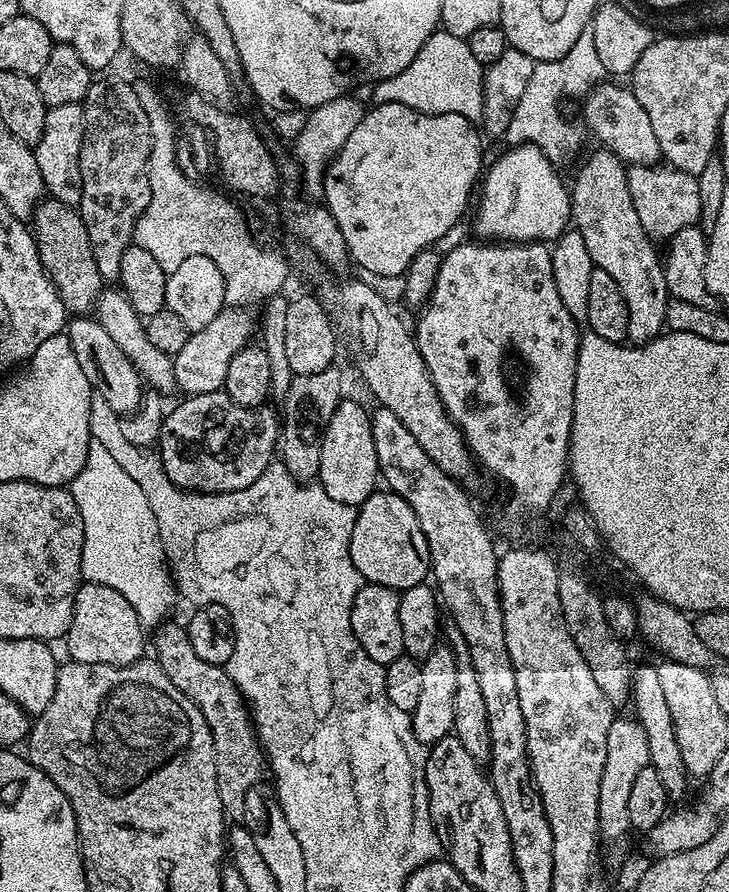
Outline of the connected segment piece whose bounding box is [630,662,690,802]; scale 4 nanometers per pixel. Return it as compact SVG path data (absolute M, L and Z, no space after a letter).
M655 663L644 664L633 671L630 702L632 706L636 706L634 718L646 730L646 742L650 742L649 765L654 770L658 770L658 778L662 778L662 786L666 790L668 800L683 801L684 791L688 788L690 777L686 770L686 762L682 760L682 749L678 746L678 738L674 734L674 718L670 718L670 708L666 706L662 682L658 679Z

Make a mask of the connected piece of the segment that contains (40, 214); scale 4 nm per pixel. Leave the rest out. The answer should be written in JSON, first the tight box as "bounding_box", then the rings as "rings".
{"bounding_box":[30,198,106,313],"rings":[[[45,198],[37,206],[30,224],[34,229],[40,261],[56,287],[56,293],[62,298],[65,313],[91,313],[95,309],[96,299],[105,291],[106,281],[100,276],[94,262],[89,235],[79,211],[57,200]]]}

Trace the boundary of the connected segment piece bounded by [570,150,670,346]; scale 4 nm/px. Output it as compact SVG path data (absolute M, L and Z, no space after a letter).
M599 150L580 168L576 181L571 181L572 197L571 223L575 231L580 232L586 242L595 267L606 270L614 282L618 282L618 290L622 290L622 298L626 298L626 310L630 310L630 326L628 340L639 346L648 343L665 331L666 306L669 302L668 287L664 277L664 266L661 253L656 253L657 245L648 239L646 230L642 230L642 222L638 222L638 213L634 211L634 202L630 202L630 186L628 185L628 168L612 152Z

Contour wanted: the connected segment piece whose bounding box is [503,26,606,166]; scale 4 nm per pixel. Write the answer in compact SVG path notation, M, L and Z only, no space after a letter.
M589 26L578 36L578 42L562 54L557 60L539 61L530 74L530 83L522 98L518 98L518 106L514 106L514 114L510 117L510 126L506 126L503 139L509 145L533 144L546 154L551 164L563 166L568 164L580 152L580 132L564 117L560 103L575 92L587 94L605 79L606 73L598 58L598 50L594 47L594 30Z

